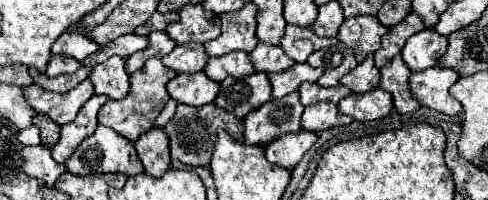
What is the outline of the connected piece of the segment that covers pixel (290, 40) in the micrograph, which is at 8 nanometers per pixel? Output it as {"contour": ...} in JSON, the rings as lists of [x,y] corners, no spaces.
{"contour":[[[287,24],[285,36],[281,38],[281,48],[295,62],[307,62],[307,56],[311,52],[315,52],[319,48],[325,48],[325,46],[333,46],[337,42],[339,42],[337,38],[315,36],[315,32],[311,28],[301,28],[301,26]]]}

